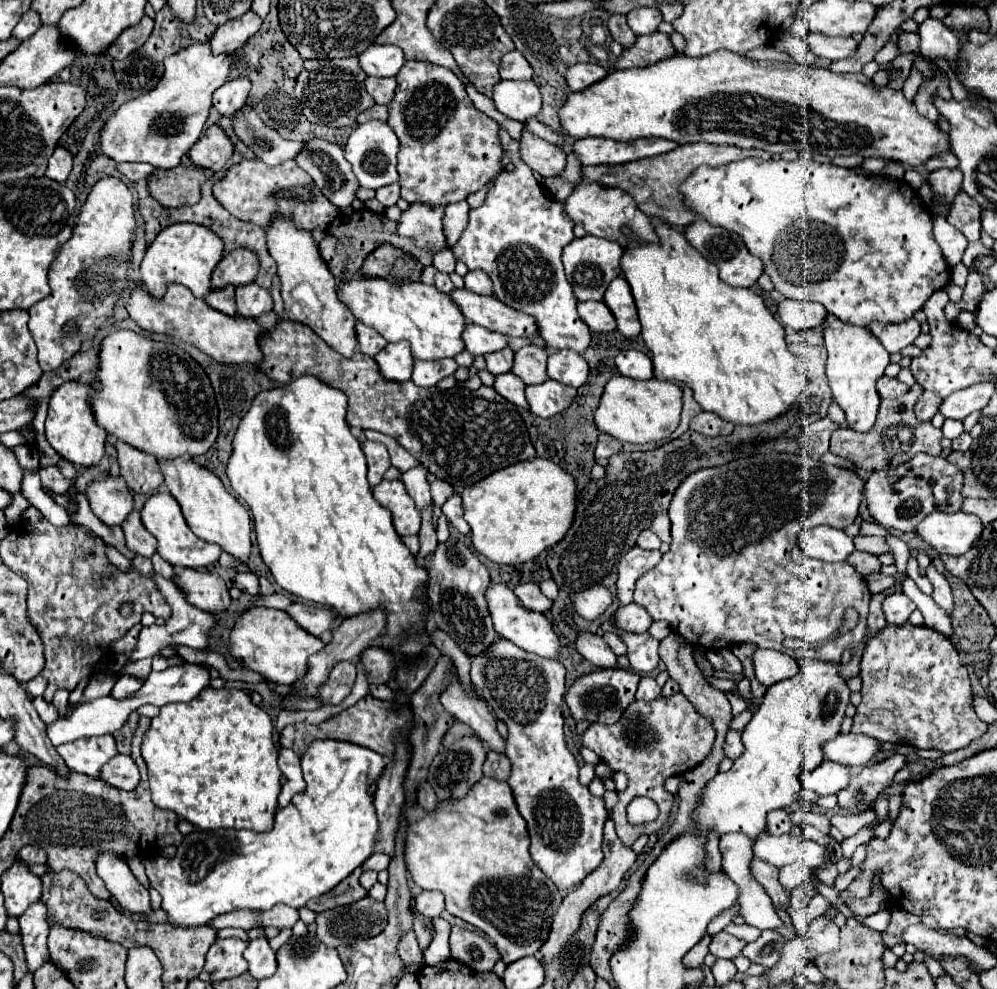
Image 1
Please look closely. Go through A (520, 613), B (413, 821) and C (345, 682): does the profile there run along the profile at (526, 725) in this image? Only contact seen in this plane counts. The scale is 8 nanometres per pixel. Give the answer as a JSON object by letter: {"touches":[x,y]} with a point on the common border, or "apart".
{"A":{"touches":[526,650]},"B":{"touches":[529,841]},"C":"apart"}

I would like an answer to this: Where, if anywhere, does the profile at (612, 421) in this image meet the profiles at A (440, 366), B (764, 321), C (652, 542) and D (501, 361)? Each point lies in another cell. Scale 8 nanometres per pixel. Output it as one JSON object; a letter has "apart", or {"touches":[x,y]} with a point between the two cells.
{"A":"apart","B":{"touches":[667,380]},"C":"apart","D":"apart"}

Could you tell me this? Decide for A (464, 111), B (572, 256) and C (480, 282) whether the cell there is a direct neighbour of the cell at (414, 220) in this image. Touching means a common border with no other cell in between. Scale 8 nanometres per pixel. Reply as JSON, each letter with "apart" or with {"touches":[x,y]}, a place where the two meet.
{"A":{"touches":[428,203]},"B":"apart","C":"apart"}

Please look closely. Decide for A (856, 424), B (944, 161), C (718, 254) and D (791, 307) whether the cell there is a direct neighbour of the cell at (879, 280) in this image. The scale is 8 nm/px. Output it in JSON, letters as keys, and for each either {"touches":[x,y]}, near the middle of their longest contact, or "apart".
{"A":{"touches":[846,323]},"B":"apart","C":{"touches":[740,239]},"D":{"touches":[812,301]}}

